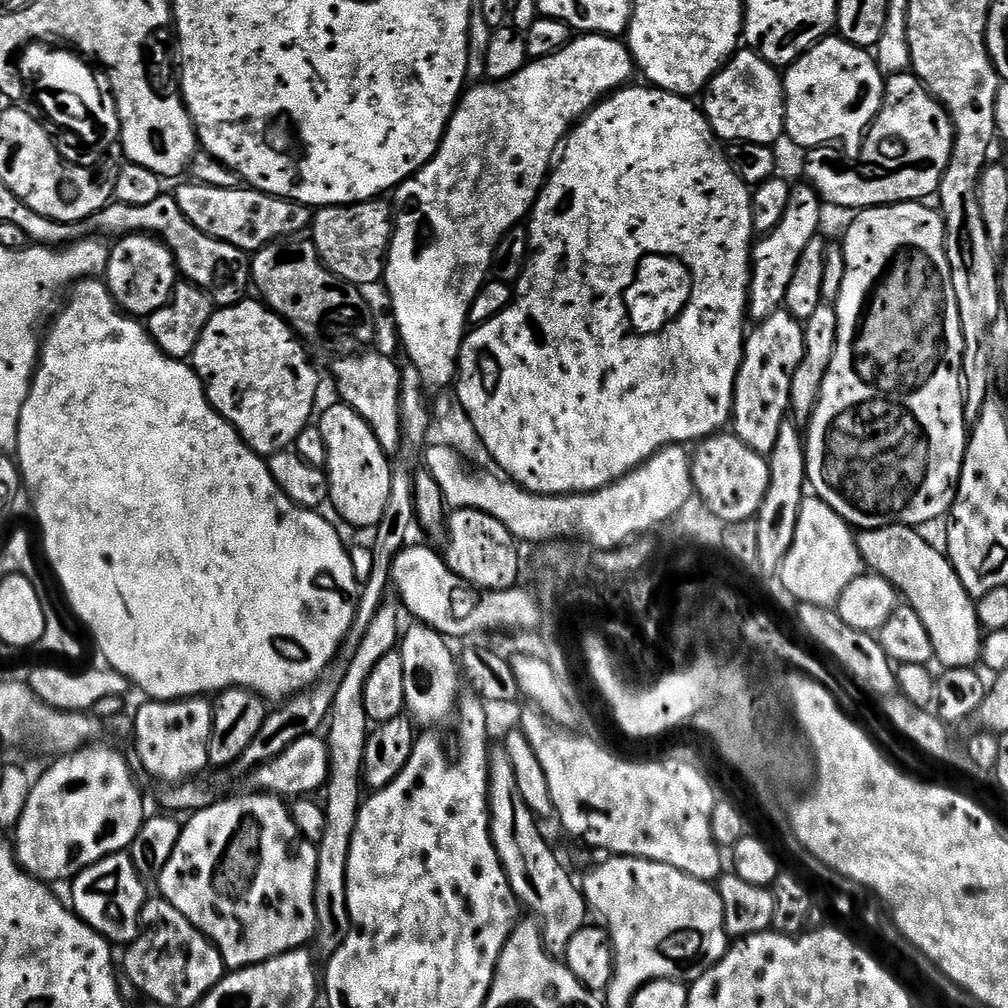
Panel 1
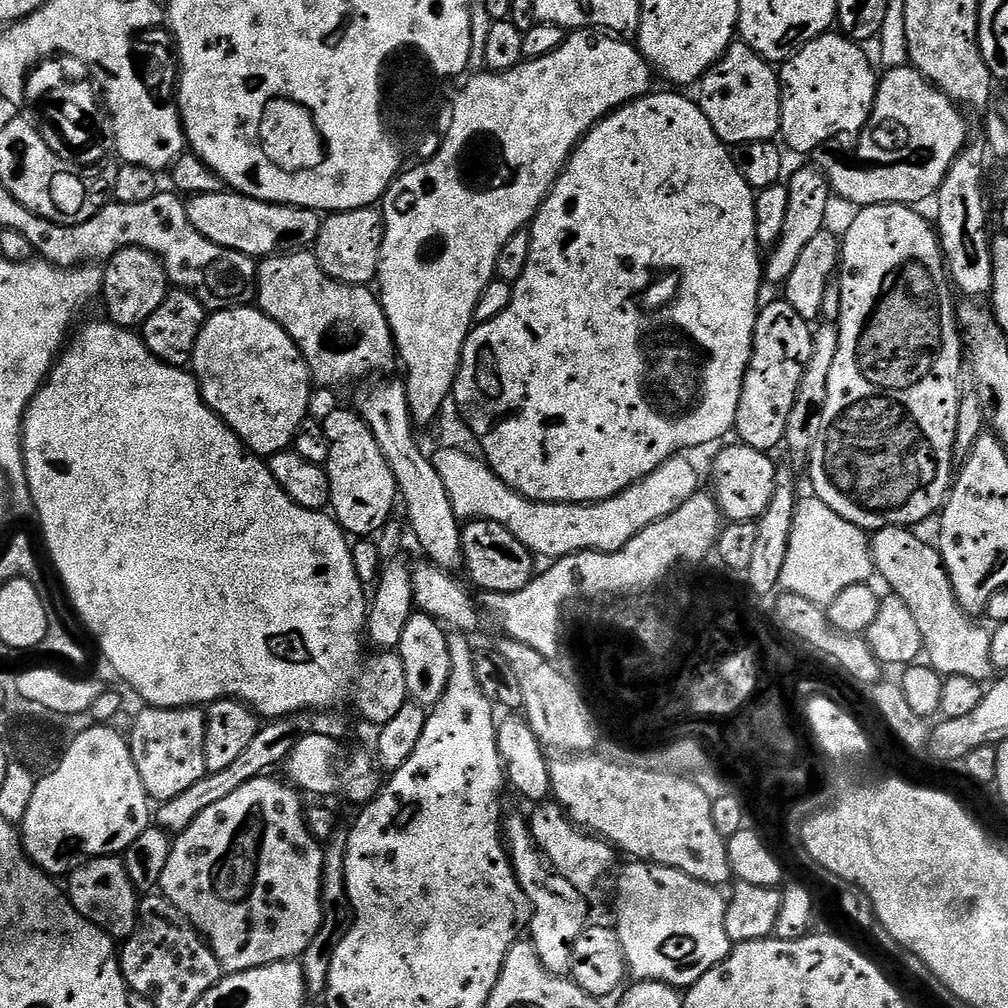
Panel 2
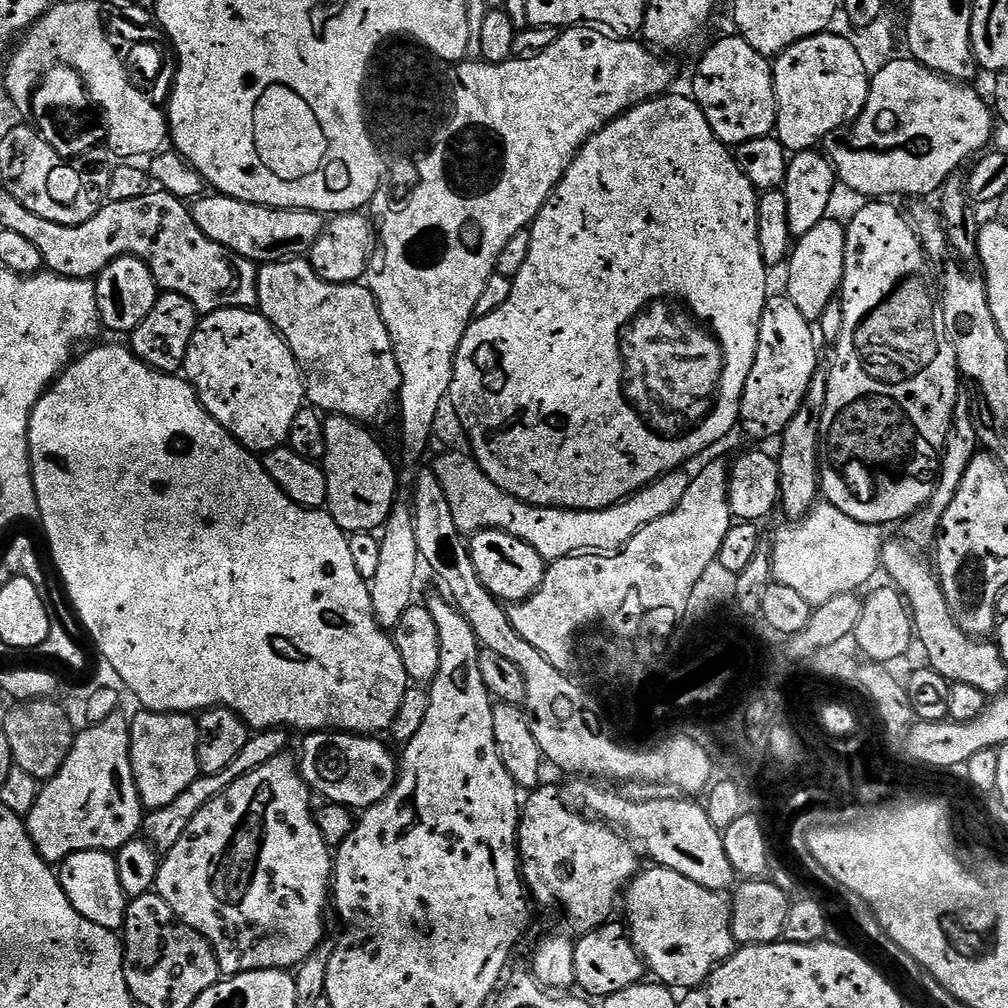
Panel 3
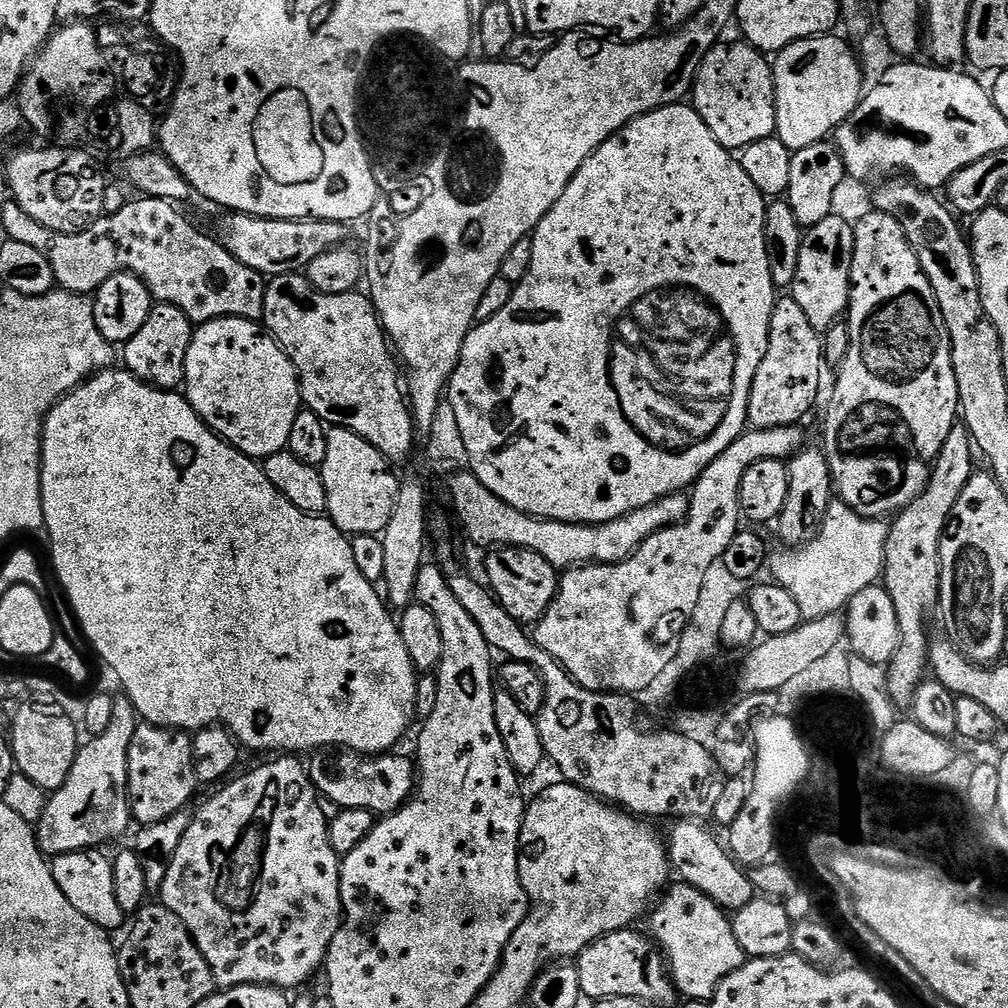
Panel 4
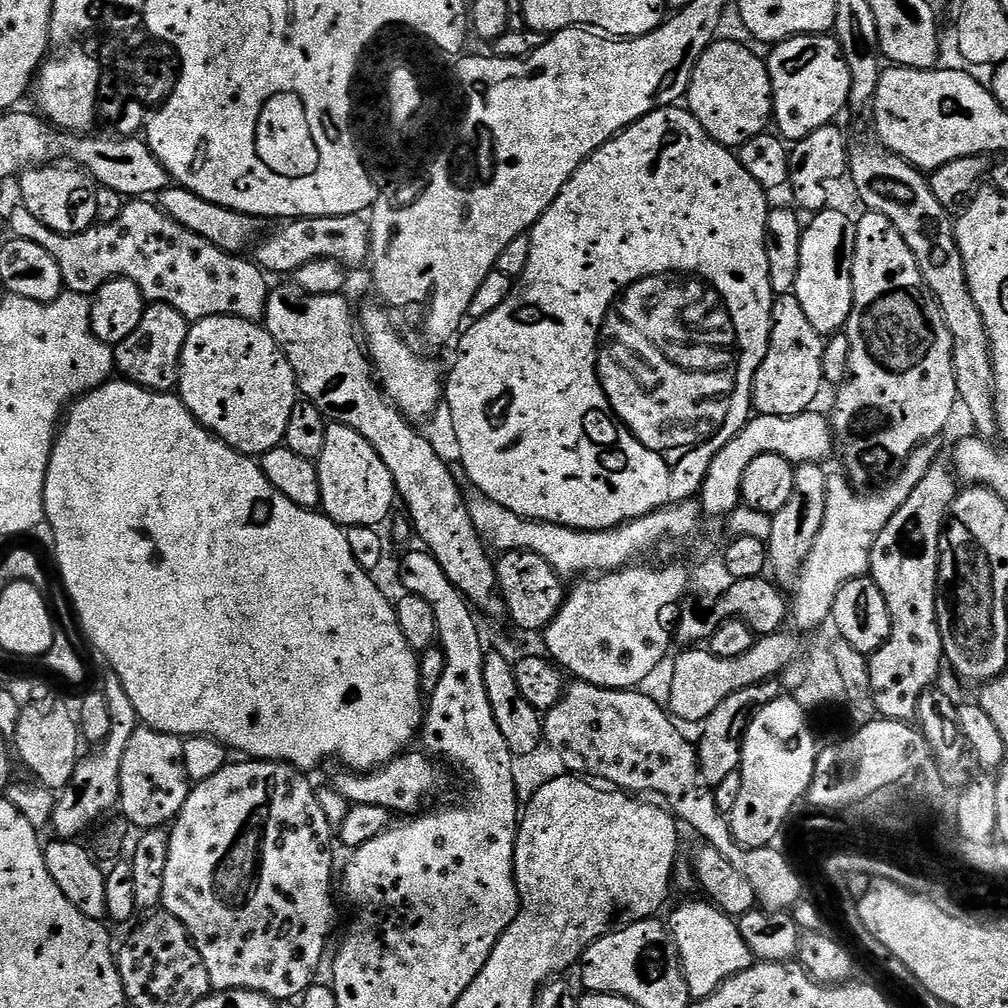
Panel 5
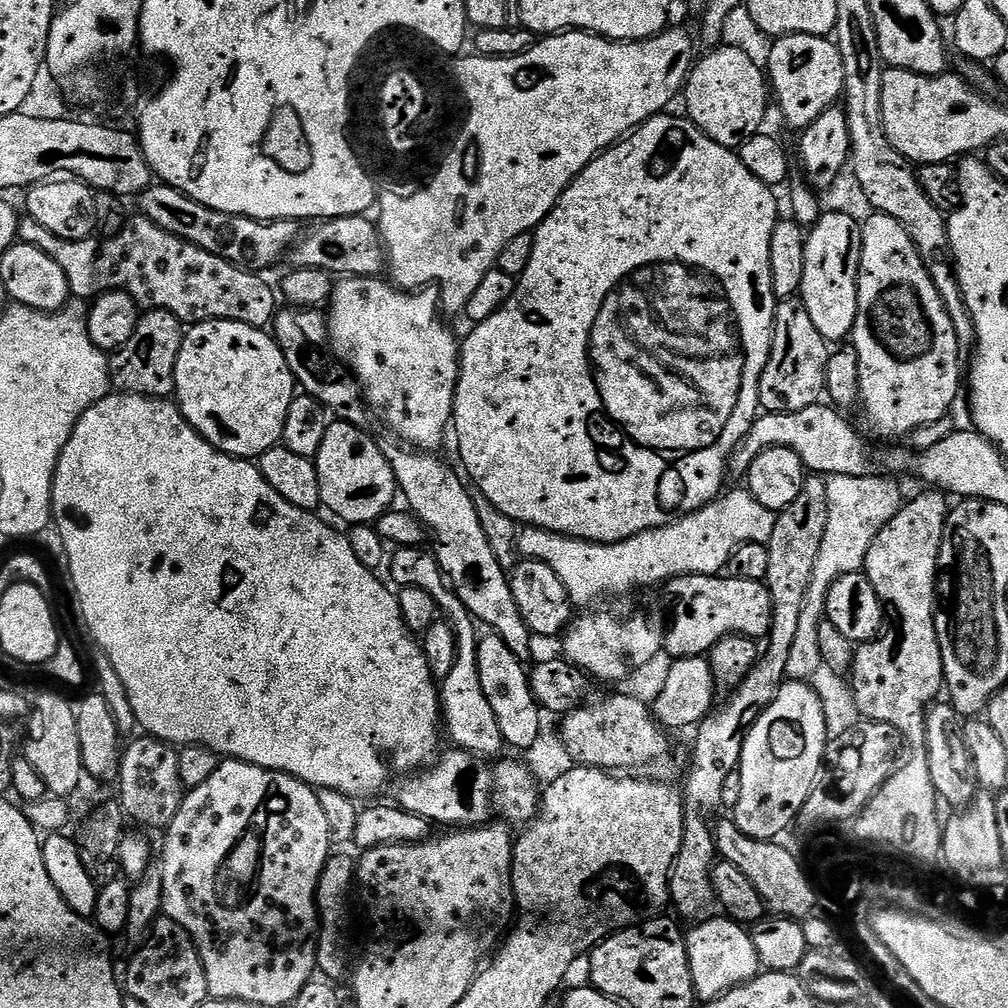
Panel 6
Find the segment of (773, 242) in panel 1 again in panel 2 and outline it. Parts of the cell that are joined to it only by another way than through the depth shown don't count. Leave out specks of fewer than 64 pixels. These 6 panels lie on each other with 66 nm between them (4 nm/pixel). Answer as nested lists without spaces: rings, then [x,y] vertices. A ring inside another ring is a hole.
[[[815,166],[800,168],[792,177],[787,177],[786,183],[790,194],[790,206],[786,209],[786,223],[782,226],[780,241],[767,253],[766,263],[762,268],[762,276],[776,286],[783,285],[790,278],[790,273],[798,262],[798,254],[806,250],[806,246],[814,238],[814,234],[825,231],[824,215],[828,212],[828,196],[830,189],[828,179]]]

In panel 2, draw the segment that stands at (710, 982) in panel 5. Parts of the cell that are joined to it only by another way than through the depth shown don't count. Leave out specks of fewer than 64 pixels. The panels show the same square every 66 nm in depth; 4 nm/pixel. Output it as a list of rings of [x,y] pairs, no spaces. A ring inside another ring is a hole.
[[[628,862],[616,880],[616,921],[624,962],[633,981],[657,980],[687,990],[733,950],[726,934],[728,901],[719,887],[703,884],[663,864]]]

